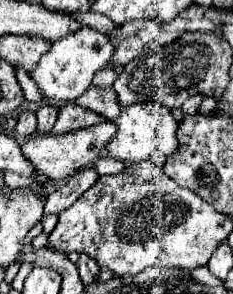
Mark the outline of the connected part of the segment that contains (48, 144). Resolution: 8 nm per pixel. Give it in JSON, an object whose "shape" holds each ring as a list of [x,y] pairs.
{"shape":[[[102,122],[98,126],[90,126],[90,128],[66,132],[66,134],[38,134],[22,144],[22,154],[32,164],[36,174],[48,176],[50,180],[58,182],[58,180],[70,178],[78,170],[92,168],[104,148],[106,140],[110,140],[114,132],[116,132],[116,126],[112,122]]]}

